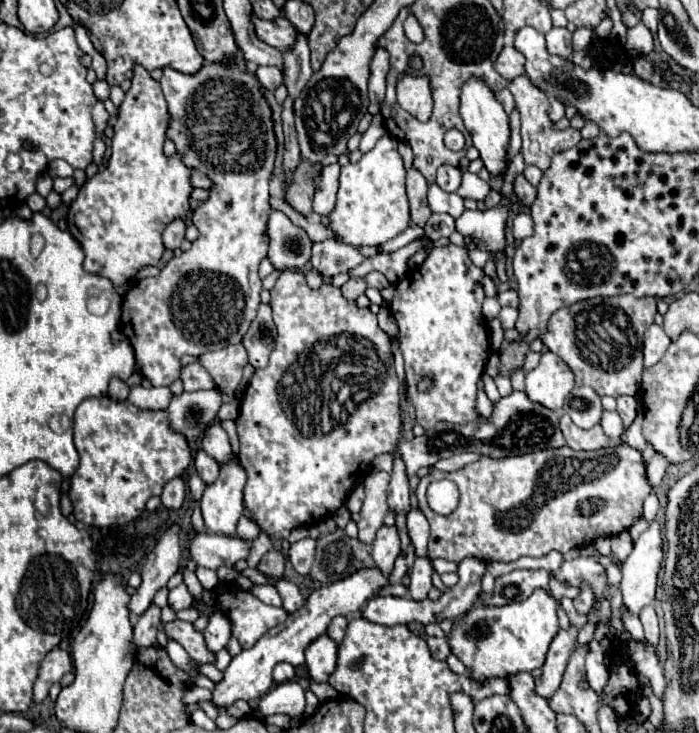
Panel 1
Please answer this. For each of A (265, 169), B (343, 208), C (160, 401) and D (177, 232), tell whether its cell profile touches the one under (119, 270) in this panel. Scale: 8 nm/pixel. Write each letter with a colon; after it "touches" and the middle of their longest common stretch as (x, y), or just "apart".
A: touches (167, 108)
B: apart
C: apart
D: touches (165, 228)

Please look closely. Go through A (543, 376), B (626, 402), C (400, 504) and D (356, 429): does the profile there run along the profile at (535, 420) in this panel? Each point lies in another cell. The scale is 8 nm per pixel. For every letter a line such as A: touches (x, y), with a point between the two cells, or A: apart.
A: touches (540, 403)
B: apart
C: touches (405, 464)
D: touches (396, 446)

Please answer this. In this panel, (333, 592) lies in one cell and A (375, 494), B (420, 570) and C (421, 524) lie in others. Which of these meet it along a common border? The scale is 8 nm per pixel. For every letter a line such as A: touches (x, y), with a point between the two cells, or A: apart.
A: apart
B: touches (412, 564)
C: touches (413, 547)

